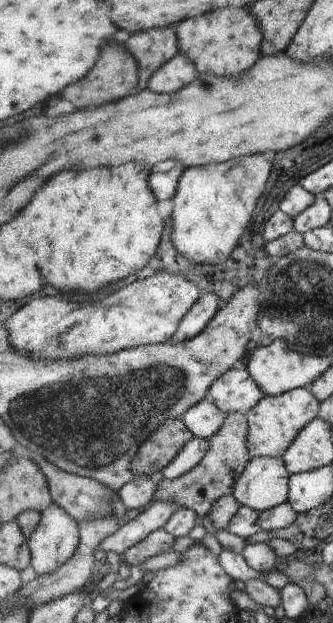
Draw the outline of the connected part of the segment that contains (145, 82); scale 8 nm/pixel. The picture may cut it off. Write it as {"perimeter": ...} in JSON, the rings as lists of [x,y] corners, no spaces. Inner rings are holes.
{"perimeter":[[[176,26],[133,33],[125,45],[141,66],[142,90],[148,89],[153,76],[181,53]]]}

